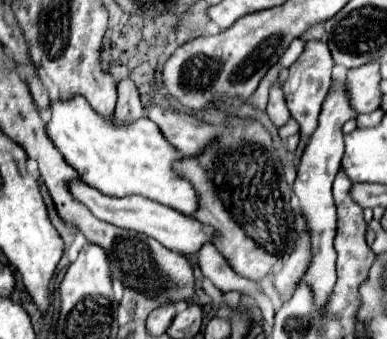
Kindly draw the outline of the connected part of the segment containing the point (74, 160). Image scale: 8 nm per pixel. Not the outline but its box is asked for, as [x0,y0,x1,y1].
[46,96,198,214]

